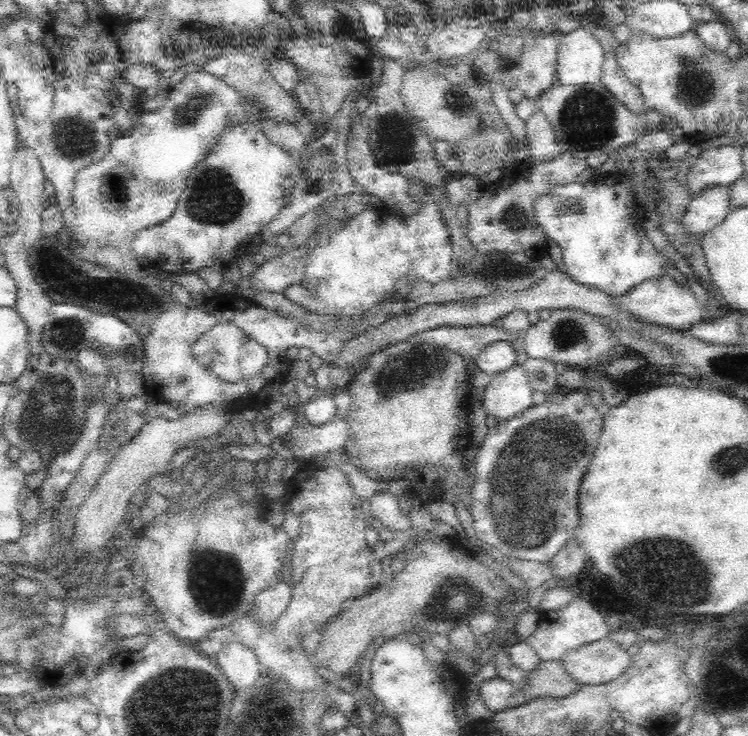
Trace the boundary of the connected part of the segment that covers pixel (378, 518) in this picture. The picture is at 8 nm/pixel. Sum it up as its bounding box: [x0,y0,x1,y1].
[368,487,412,532]

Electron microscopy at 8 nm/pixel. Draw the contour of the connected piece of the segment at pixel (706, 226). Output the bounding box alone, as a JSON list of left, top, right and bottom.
[682,188,731,238]

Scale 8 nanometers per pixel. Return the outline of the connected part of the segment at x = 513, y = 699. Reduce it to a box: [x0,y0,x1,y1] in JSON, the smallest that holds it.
[478,676,528,713]

